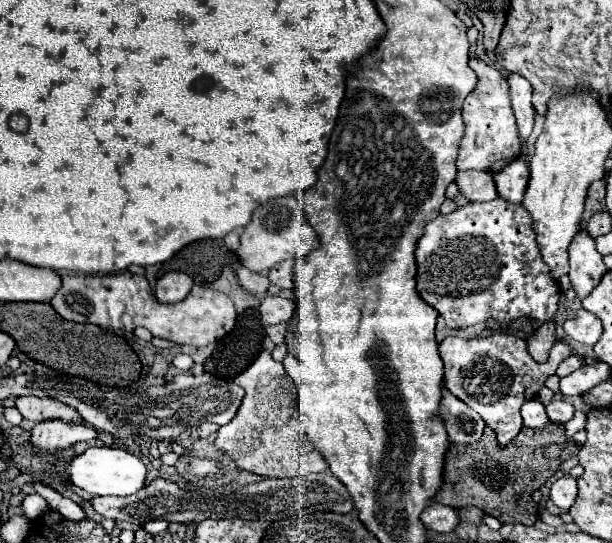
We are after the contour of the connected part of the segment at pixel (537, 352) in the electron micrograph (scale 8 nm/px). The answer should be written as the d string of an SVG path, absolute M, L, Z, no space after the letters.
M545 322L541 324L531 336L527 336L527 346L529 354L535 356L537 362L545 362L549 356L549 350L559 342L561 338L555 332L555 322Z

